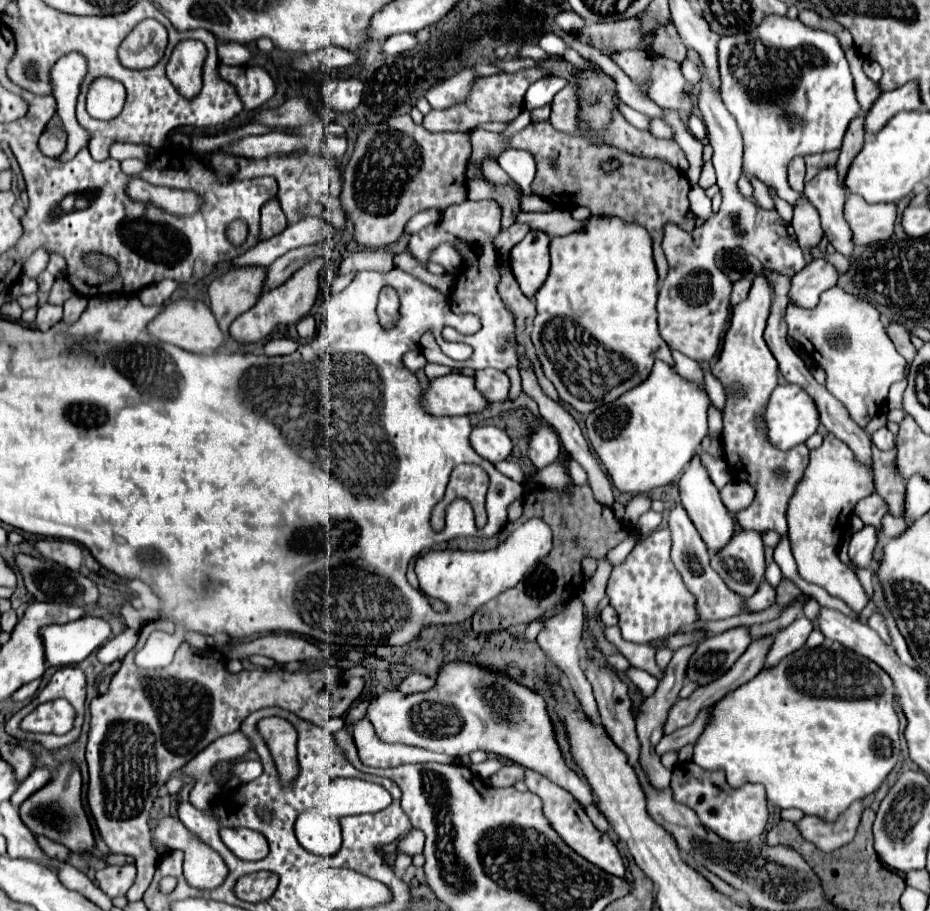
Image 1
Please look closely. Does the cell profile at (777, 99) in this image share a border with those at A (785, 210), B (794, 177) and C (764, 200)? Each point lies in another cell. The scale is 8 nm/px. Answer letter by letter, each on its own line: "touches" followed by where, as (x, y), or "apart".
A: touches (780, 197)
B: touches (787, 175)
C: touches (760, 181)

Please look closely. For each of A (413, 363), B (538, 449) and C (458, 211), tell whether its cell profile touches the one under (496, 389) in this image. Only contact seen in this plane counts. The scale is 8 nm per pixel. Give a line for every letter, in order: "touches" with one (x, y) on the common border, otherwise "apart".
A: apart
B: apart
C: touches (490, 368)

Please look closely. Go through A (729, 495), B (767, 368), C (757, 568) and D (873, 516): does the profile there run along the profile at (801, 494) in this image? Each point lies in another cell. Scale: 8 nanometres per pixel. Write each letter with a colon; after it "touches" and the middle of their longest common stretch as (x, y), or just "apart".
A: apart
B: touches (792, 494)
C: apart
D: touches (860, 499)

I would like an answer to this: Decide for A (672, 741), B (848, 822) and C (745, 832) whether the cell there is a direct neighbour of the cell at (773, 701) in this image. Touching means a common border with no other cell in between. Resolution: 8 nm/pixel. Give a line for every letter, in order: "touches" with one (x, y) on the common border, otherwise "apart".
A: touches (704, 726)
B: touches (838, 815)
C: touches (731, 785)

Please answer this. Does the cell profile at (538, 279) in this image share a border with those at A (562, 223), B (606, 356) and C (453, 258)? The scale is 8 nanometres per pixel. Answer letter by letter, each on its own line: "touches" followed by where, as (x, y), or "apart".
A: touches (541, 231)
B: touches (549, 268)
C: apart

